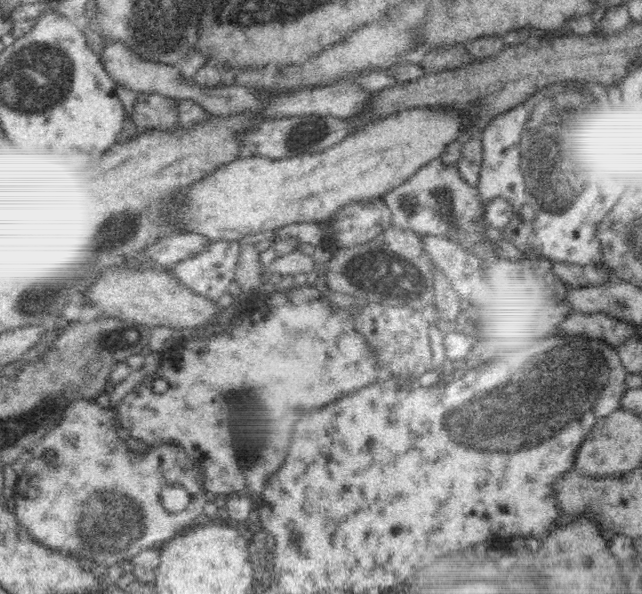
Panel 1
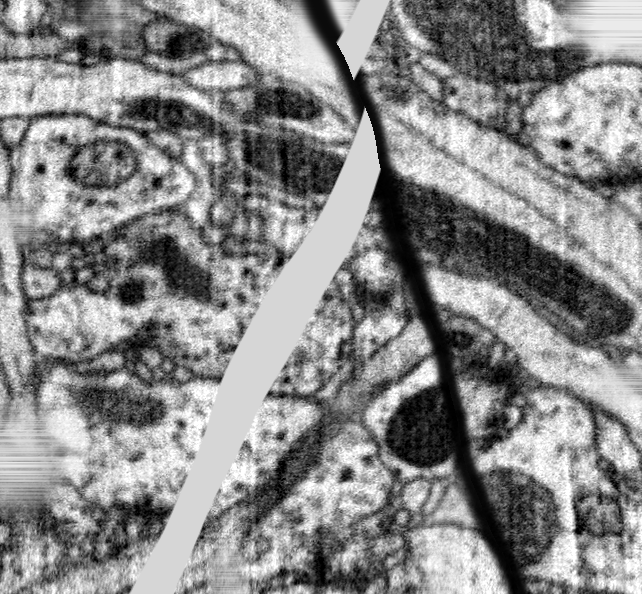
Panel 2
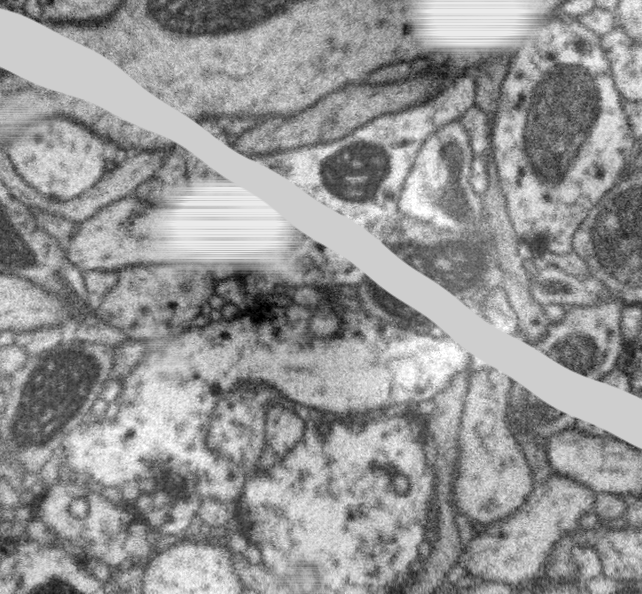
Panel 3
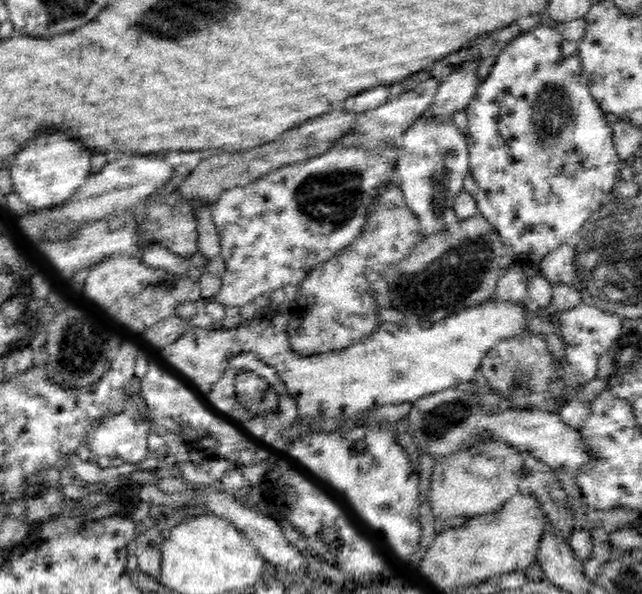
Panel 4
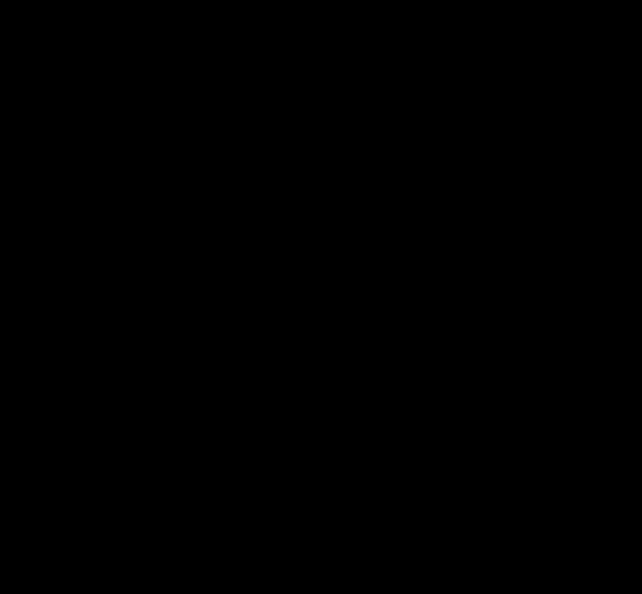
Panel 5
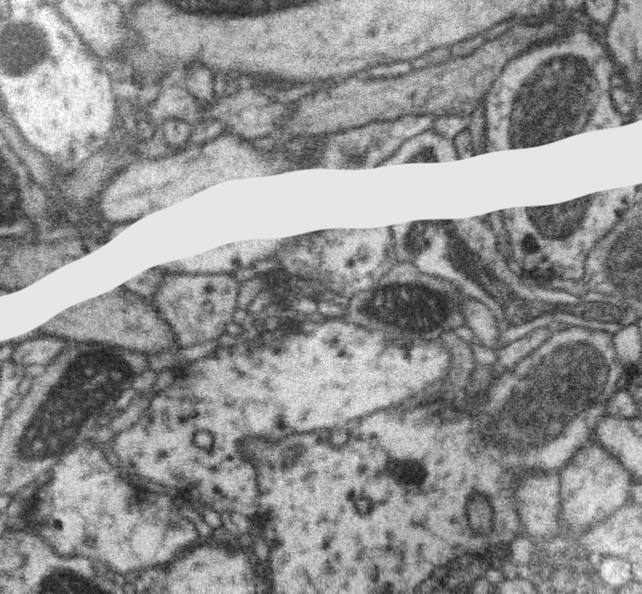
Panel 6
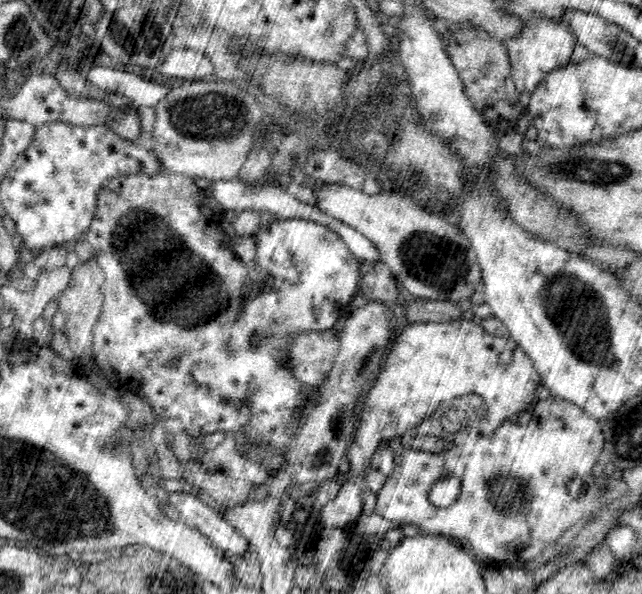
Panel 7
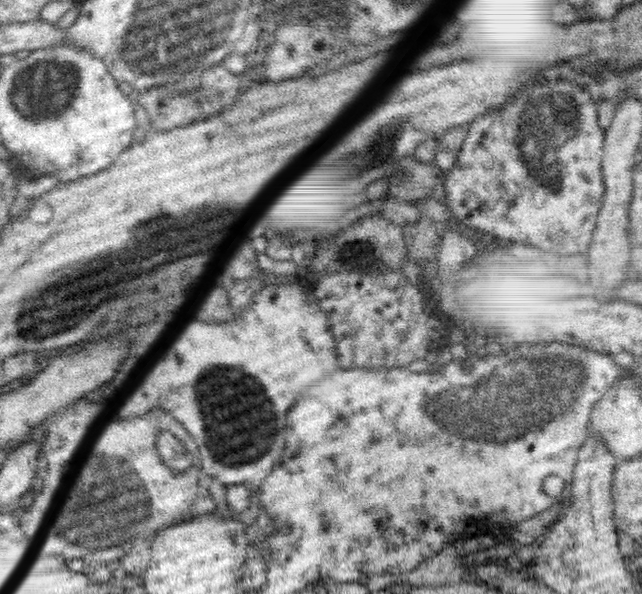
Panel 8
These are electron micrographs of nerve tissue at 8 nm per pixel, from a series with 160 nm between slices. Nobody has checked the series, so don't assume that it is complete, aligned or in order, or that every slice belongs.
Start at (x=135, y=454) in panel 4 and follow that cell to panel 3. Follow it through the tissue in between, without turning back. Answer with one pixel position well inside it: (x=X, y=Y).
(x=161, y=430)

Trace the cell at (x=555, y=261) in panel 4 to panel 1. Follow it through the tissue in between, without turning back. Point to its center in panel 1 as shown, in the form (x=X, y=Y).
(x=641, y=239)

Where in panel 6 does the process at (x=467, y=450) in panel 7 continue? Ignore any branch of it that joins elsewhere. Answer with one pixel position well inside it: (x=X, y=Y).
(x=87, y=509)

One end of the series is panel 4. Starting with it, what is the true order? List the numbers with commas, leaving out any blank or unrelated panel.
4, 3, 6, 1, 8, 2, 7

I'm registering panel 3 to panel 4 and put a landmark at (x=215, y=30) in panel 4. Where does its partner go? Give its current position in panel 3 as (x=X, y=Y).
(x=228, y=15)

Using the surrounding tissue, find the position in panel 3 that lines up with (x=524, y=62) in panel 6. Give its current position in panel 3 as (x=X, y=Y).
(x=534, y=70)

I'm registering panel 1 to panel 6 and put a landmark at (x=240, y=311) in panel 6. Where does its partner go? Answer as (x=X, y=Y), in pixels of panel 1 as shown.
(x=231, y=278)

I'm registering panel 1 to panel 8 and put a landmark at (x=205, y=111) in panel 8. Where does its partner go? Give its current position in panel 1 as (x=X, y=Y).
(x=189, y=99)

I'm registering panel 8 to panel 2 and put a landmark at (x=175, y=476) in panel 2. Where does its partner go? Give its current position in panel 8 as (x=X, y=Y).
(x=446, y=477)

